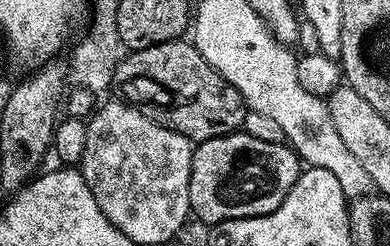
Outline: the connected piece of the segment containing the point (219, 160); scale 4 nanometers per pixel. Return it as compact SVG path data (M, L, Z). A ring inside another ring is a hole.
M232 130L226 136L201 140L192 150L191 215L211 226L222 220L270 214L278 210L301 171L300 157L284 142L264 142L243 130Z

